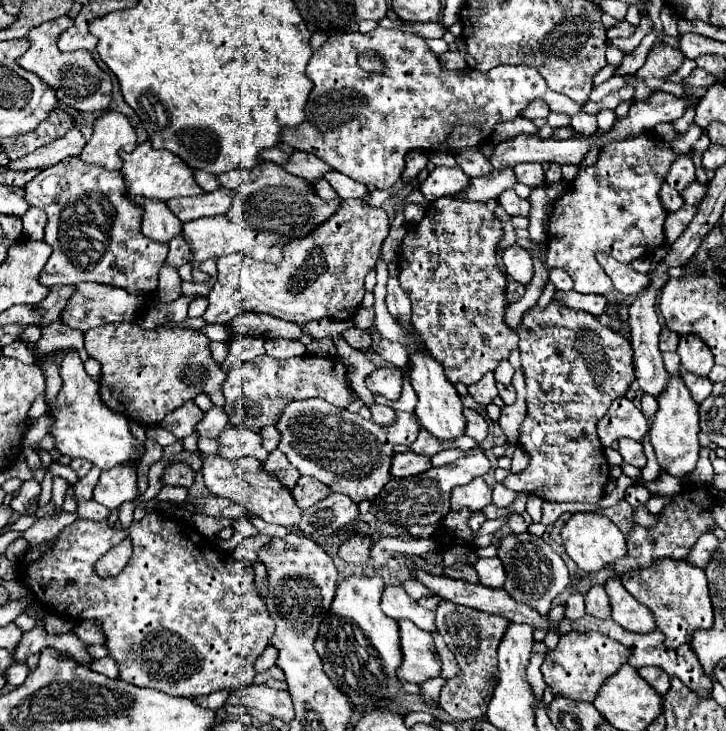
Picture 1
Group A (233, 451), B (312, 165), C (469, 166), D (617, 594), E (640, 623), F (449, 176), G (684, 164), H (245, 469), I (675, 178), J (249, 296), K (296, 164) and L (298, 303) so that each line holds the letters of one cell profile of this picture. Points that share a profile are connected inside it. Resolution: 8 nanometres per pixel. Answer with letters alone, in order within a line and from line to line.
A
B K
C
D E
F
G I
H
J L

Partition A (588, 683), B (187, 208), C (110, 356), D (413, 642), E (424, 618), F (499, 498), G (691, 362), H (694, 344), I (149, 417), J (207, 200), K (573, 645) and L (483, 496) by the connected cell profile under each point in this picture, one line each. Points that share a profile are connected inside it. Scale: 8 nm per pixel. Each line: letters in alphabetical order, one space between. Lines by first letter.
A K
B J
C I
D
E
F
G H
L

